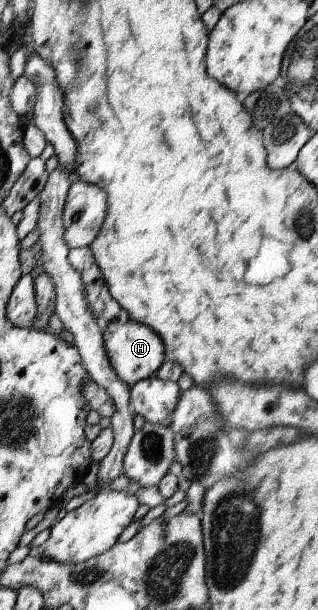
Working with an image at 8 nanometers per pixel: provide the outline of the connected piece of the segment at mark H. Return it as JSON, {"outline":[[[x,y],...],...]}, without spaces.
{"outline":[[[119,317],[109,323],[103,338],[110,365],[129,388],[155,375],[163,361],[167,359],[166,348],[161,336],[147,325],[129,318]]]}

